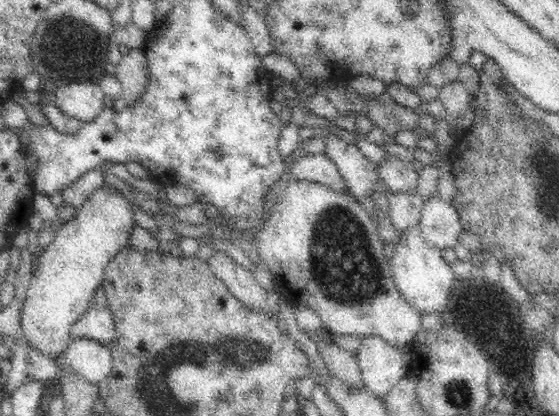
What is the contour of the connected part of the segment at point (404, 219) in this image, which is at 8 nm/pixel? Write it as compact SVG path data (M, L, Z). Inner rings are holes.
M416 192L390 193L387 197L387 216L399 232L408 232L419 224L425 200Z

